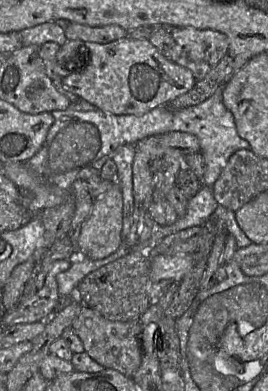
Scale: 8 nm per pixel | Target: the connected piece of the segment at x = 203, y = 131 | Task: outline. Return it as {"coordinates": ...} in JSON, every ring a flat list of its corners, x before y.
{"coordinates":[[219,87,209,98,197,105,177,110,171,109,168,106,159,106,142,115,115,115,101,110,75,111,66,109,52,111,54,122,48,130,46,139,41,148,27,163,36,174,49,183,63,190,69,190,77,179,78,173,83,168,91,167,94,162,103,156,110,155,118,147,126,144,135,145,148,136,181,131,190,133,198,138,200,142,200,152,205,165,202,183,203,186,212,187,230,156,239,149,250,149,250,144,239,136,233,114,225,107,222,94,223,87]]}

